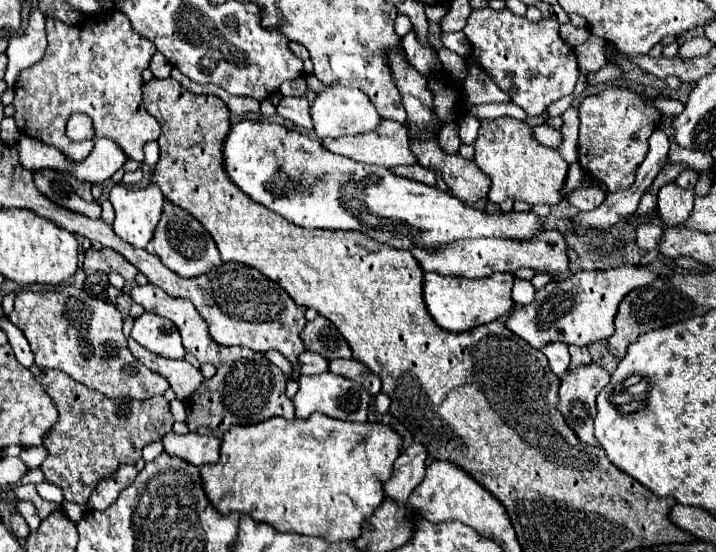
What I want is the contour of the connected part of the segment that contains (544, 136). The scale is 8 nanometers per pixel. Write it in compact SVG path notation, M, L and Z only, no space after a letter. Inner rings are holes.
M541 124L541 126L535 126L535 138L541 144L549 146L549 148L557 148L559 142L561 142L561 132L555 130L555 128L551 128L549 124Z

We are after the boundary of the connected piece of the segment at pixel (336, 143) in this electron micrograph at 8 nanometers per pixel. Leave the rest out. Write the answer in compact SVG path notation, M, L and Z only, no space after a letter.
M381 120L381 128L377 128L377 132L347 136L345 140L323 140L323 146L331 152L383 168L413 164L415 158L407 144L409 138L405 124L397 124L393 120Z

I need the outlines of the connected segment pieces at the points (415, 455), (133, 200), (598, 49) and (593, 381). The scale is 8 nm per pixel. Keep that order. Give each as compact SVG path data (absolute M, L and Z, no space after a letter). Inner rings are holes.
M413 442L409 448L403 450L403 454L397 458L393 480L389 480L385 492L389 498L397 500L399 504L405 504L409 494L421 484L425 470L427 470L429 452L421 442Z
M121 184L111 188L109 200L115 208L113 230L135 248L145 248L157 230L165 196L157 186L127 190Z
M591 34L589 40L581 46L577 46L577 60L581 64L581 74L585 72L597 72L607 64L607 56L605 56L605 40Z
M597 362L585 364L585 366L577 366L575 370L569 370L561 376L561 386L559 386L559 410L565 416L567 424L577 432L577 436L587 442L587 444L597 444L595 438L595 430L593 430L593 420L597 416L597 408L595 408L595 398L597 394L609 384L611 374Z

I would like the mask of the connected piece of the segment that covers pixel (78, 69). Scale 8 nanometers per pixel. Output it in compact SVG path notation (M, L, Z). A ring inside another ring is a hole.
M117 8L109 10L109 12L95 12L95 14L87 16L83 20L83 24L79 24L79 28L69 26L57 18L47 18L45 28L47 28L47 42L49 42L45 56L37 64L23 70L19 74L19 80L15 86L13 118L19 126L19 130L45 144L55 144L55 148L59 148L69 160L81 162L89 156L95 142L93 140L73 142L65 134L65 124L67 124L69 116L75 112L81 112L93 120L95 138L109 138L121 146L121 150L127 154L127 158L145 162L143 144L149 140L157 140L157 136L161 132L157 120L145 110L145 106L141 102L141 84L143 84L141 72L149 66L149 60L155 54L155 44L151 40L147 40L145 36L137 34L133 30L129 18L123 12L119 12Z

